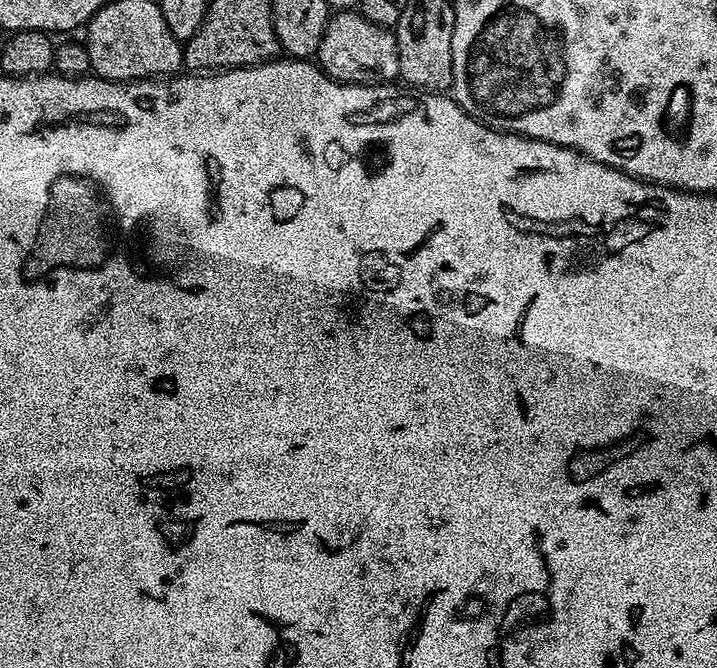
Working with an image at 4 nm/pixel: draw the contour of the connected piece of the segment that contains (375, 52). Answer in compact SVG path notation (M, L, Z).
M340 10L329 19L328 26L324 31L324 37L317 50L315 59L319 67L324 69L326 75L333 80L339 80L346 84L378 84L392 82L400 75L398 66L398 46L395 35L389 29L370 22L365 16L361 16L356 10Z

